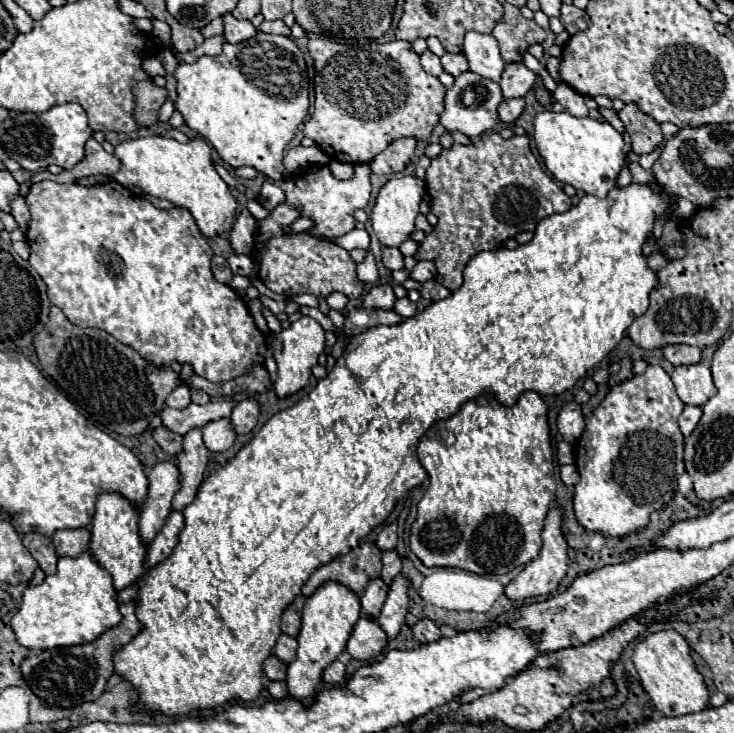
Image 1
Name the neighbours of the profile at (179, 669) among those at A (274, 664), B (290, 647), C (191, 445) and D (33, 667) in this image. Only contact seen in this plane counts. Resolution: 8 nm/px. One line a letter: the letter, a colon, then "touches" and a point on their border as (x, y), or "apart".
A: touches (262, 668)
B: touches (275, 644)
C: touches (194, 497)
D: touches (130, 639)

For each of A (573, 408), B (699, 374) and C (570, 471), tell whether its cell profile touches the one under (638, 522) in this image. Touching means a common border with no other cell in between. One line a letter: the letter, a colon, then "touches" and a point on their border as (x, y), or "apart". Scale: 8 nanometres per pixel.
A: touches (582, 431)
B: touches (676, 391)
C: touches (578, 475)

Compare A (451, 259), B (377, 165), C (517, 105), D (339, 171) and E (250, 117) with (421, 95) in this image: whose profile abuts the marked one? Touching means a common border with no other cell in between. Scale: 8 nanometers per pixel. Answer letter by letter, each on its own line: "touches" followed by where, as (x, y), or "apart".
A: apart
B: touches (392, 142)
C: apart
D: touches (342, 162)
E: touches (303, 121)

